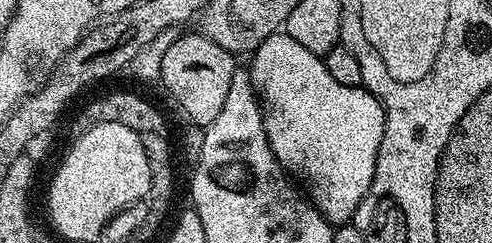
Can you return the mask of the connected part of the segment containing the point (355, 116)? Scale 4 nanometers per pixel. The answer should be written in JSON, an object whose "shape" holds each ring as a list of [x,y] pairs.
{"shape":[[[285,32],[268,36],[264,44],[254,49],[249,62],[250,79],[262,107],[264,132],[276,160],[282,163],[287,175],[302,178],[301,185],[310,201],[331,224],[349,223],[369,192],[376,172],[376,156],[380,152],[386,123],[382,102],[363,85],[338,83],[328,73],[325,61],[319,55],[308,52],[304,44],[292,40],[292,36]]]}

